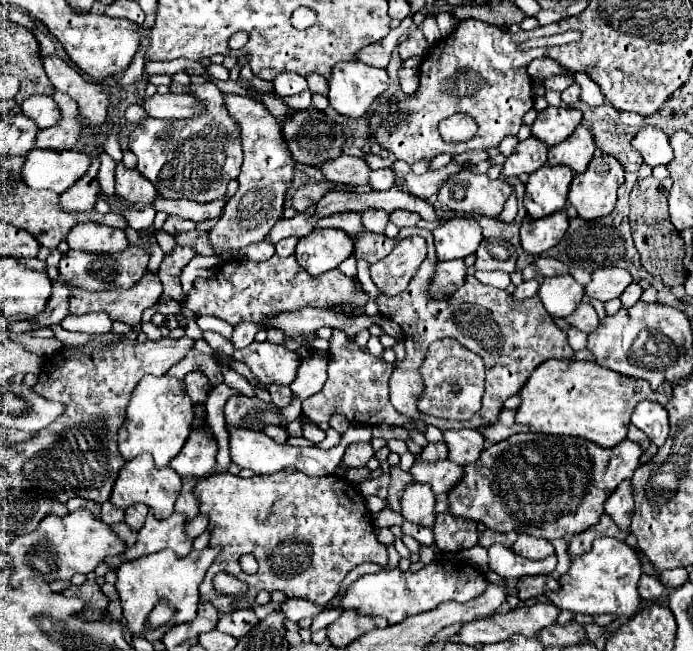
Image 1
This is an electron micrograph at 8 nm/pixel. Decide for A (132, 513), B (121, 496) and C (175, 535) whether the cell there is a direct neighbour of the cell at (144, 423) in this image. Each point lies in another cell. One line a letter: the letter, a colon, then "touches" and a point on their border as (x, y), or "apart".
A: apart
B: touches (151, 457)
C: apart

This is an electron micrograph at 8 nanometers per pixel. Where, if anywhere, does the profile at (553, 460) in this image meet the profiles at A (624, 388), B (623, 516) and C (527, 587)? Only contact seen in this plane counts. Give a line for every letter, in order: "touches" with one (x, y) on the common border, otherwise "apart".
A: touches (578, 437)
B: touches (611, 493)
C: apart

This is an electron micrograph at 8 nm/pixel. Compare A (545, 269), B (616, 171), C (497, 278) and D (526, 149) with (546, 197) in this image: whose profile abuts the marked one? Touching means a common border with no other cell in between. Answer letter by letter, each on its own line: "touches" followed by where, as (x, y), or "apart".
A: apart
B: touches (569, 189)
C: apart
D: touches (537, 169)

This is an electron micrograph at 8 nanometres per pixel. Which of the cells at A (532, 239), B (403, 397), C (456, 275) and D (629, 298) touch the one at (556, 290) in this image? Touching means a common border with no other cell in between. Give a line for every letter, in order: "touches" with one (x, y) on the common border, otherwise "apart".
A: apart
B: touches (544, 307)
C: apart
D: apart

